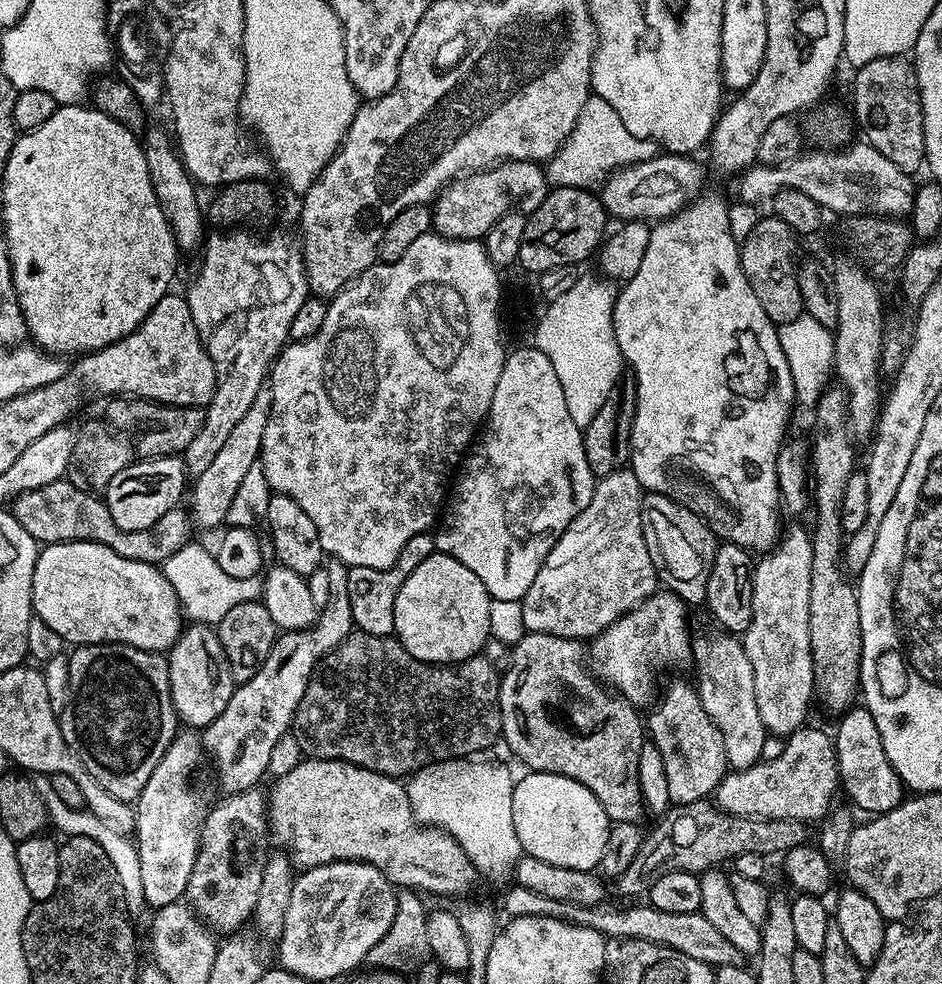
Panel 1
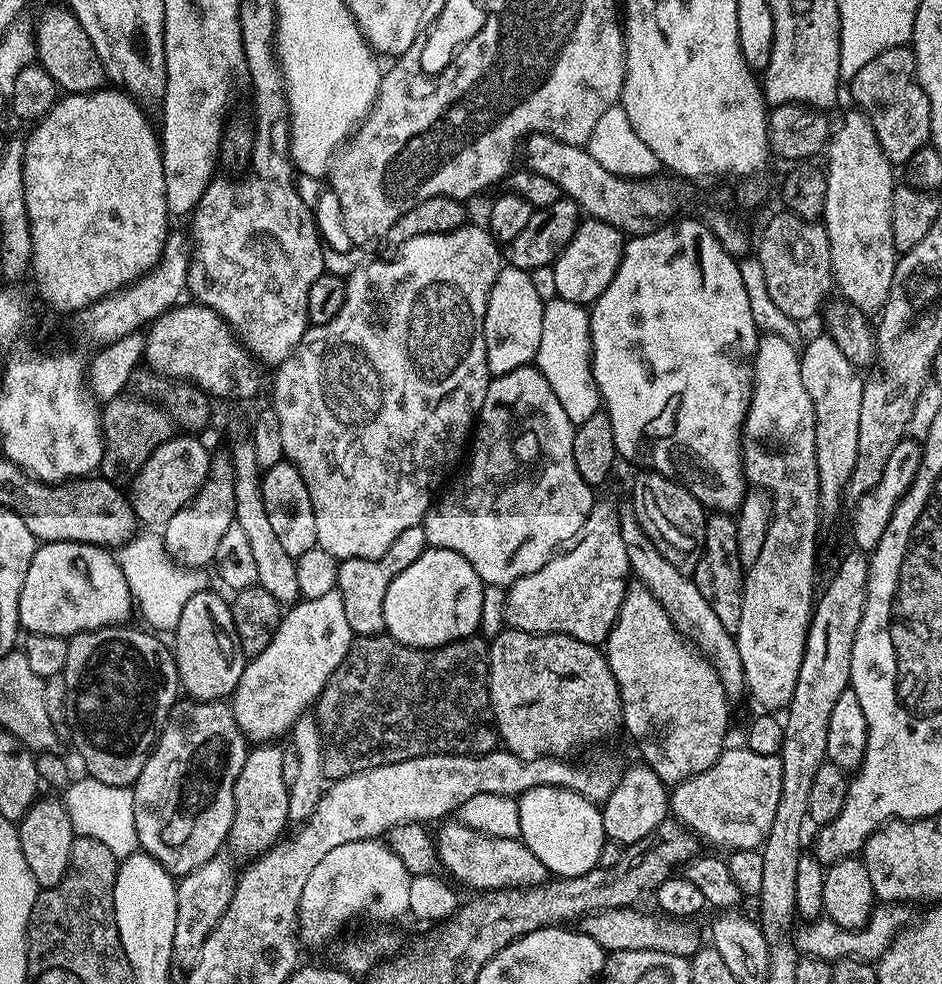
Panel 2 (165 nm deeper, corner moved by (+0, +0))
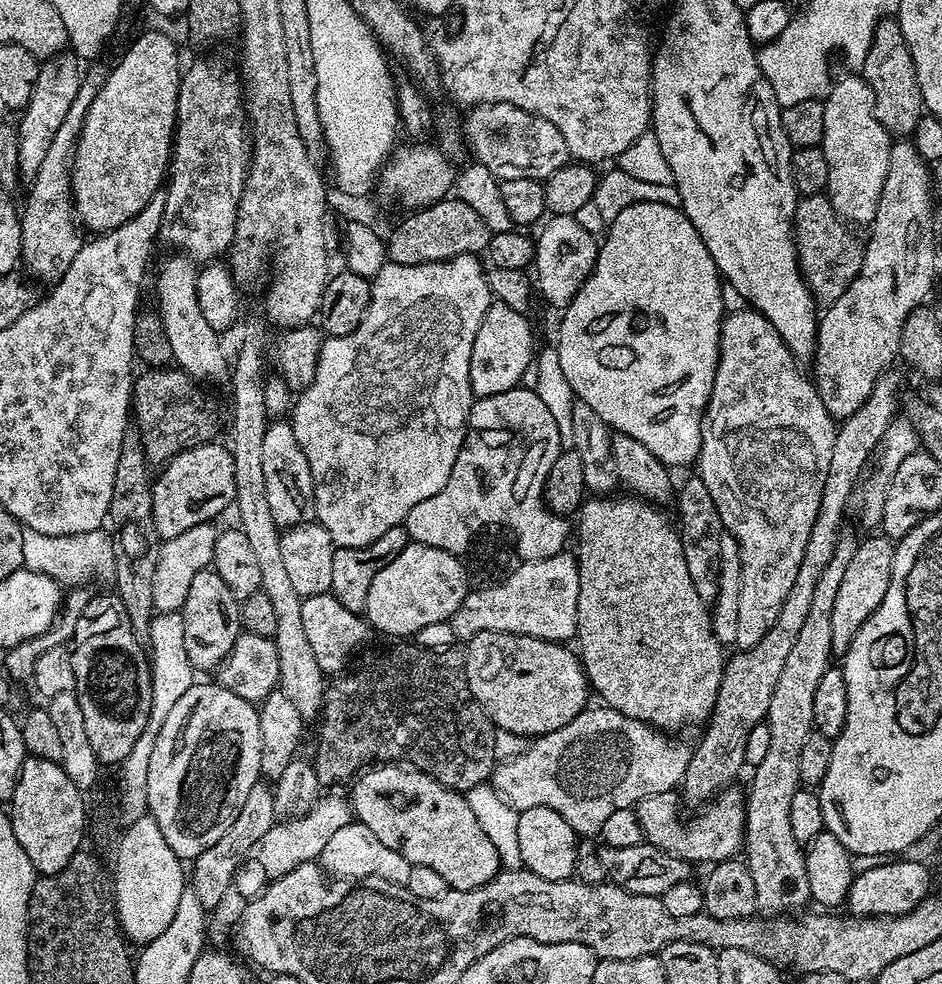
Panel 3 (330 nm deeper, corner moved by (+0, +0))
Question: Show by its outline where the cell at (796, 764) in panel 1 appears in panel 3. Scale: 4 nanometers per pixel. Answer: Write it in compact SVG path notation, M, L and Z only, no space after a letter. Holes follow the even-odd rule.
M728 786L716 793L703 808L695 813L696 817L685 826L680 821L681 801L675 791L642 798L634 806L638 822L644 831L644 840L666 850L666 854L677 856L693 865L713 866L721 860L731 860L744 846L744 801L745 793Z

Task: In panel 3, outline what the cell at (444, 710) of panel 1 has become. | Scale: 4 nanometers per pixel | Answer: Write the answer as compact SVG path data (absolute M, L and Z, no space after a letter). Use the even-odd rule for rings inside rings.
M415 642L397 644L400 644L397 648L382 653L357 672L345 671L333 679L336 680L333 684L331 681L327 685L322 715L318 720L320 745L314 759L318 782L325 789L332 790L335 784L347 785L373 762L407 762L417 772L425 772L442 786L459 792L467 792L485 783L497 763L494 750L497 731L481 704L473 698L466 678L463 649L456 646L421 648Z

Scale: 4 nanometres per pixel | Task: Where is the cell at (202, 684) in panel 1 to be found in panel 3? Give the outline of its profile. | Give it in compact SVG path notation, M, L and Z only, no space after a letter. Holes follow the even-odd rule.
M206 567L194 577L194 582L190 582L190 594L186 594L186 602L182 609L182 619L184 624L184 646L186 656L192 663L197 673L208 672L219 669L223 660L228 657L234 642L242 634L240 622L240 601L222 582L222 578L211 567Z

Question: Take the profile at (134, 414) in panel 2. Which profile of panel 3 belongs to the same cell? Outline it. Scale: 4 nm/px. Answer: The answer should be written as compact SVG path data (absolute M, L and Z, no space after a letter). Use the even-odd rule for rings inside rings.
M175 366L153 367L133 379L130 412L147 459L153 465L163 465L187 448L207 444L213 439L212 412L200 388L197 381Z

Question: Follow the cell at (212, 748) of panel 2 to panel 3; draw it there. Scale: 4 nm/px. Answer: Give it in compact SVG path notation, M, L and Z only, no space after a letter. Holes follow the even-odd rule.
M195 682L171 707L151 751L144 803L147 815L158 822L166 846L181 861L195 861L234 826L242 802L261 779L259 717L253 701L238 698L218 682Z

